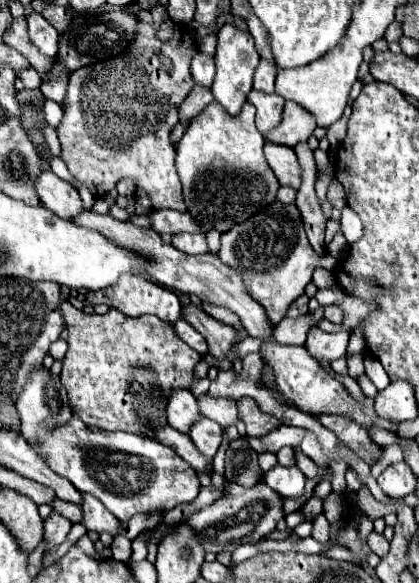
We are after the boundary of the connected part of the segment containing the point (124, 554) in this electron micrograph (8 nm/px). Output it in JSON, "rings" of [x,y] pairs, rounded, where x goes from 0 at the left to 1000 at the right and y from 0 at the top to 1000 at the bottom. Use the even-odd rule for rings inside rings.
{"rings":[[[279,916],[279,919],[270,923],[265,947],[270,947],[270,957],[274,957],[274,961],[284,961],[284,964],[308,964],[308,957],[313,957],[313,926]]]}

